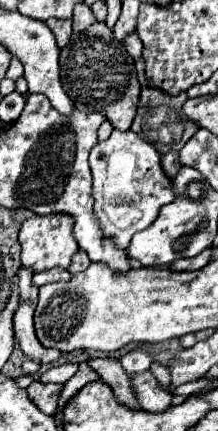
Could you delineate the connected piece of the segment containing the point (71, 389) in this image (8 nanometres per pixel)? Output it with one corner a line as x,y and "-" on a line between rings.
82,361
78,373
76,373
76,375
64,385
64,389
62,389
62,395
60,395
60,401
58,401
60,409
68,403
68,399
70,399
72,395
76,395
76,393
78,393
86,383
90,383
90,381
98,381
98,375
90,369
90,365
88,365
86,361

